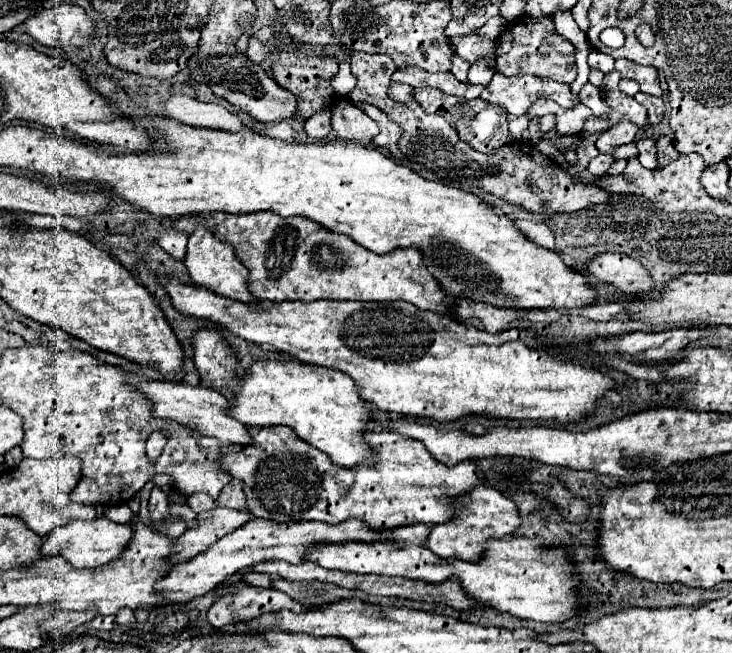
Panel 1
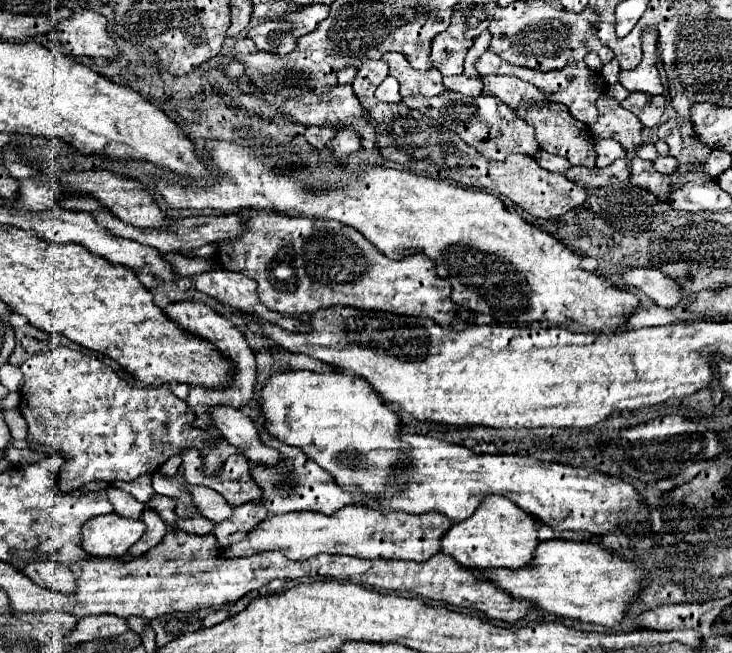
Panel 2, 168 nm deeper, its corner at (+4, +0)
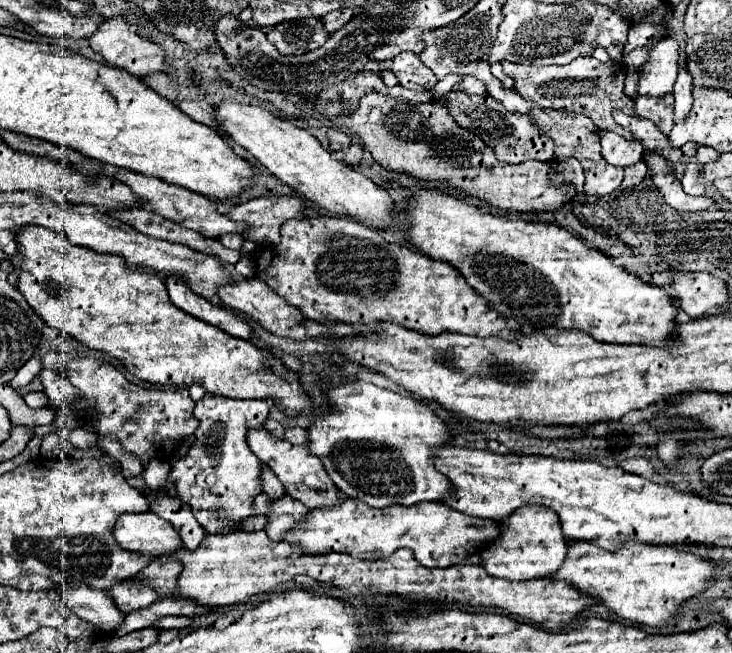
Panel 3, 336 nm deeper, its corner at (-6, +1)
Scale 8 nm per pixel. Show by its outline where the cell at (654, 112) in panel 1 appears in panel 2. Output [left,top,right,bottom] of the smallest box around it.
[623,92,665,128]

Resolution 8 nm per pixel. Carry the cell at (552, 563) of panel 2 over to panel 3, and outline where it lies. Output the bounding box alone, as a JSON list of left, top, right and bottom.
[551,541,715,627]

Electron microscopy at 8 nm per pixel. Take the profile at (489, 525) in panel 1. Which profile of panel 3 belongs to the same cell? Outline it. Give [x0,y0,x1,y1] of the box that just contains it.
[479,507,567,581]

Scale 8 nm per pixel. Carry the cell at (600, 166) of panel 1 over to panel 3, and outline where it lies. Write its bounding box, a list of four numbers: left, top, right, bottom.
[601,131,643,167]

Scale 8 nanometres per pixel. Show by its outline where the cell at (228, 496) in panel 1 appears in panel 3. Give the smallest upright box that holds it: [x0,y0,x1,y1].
[263,467,285,501]

